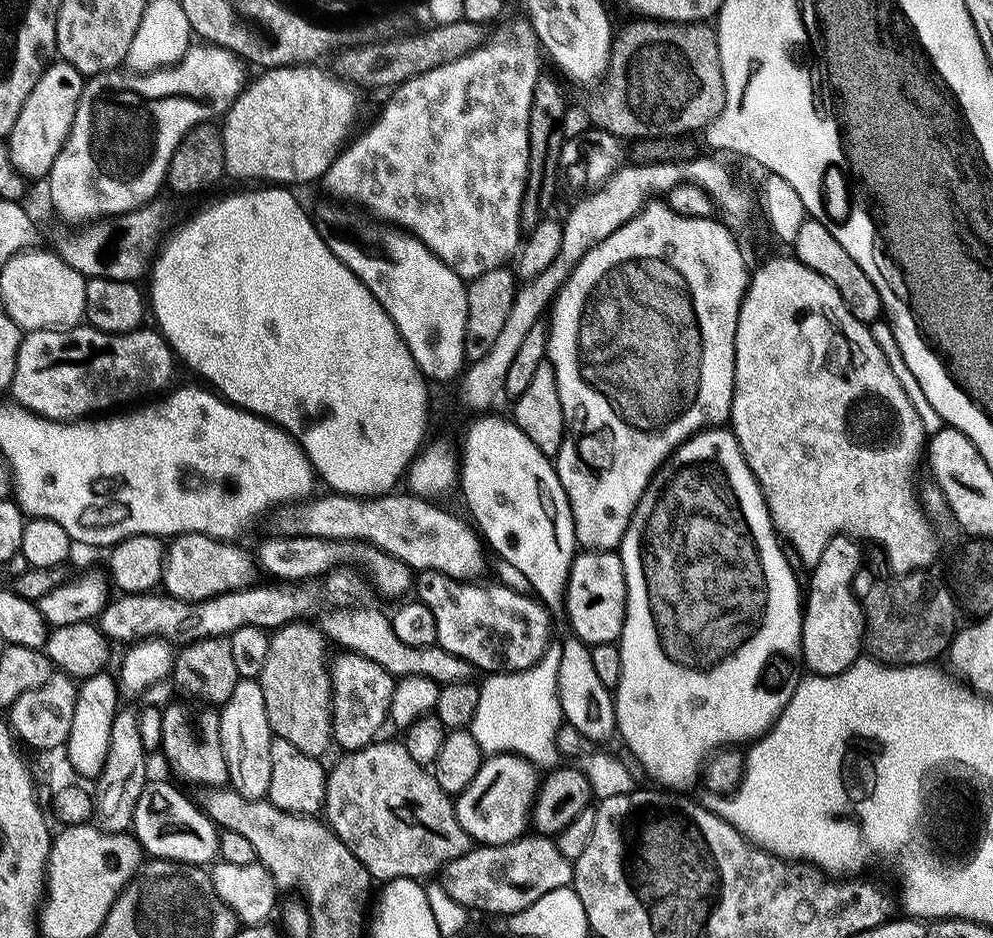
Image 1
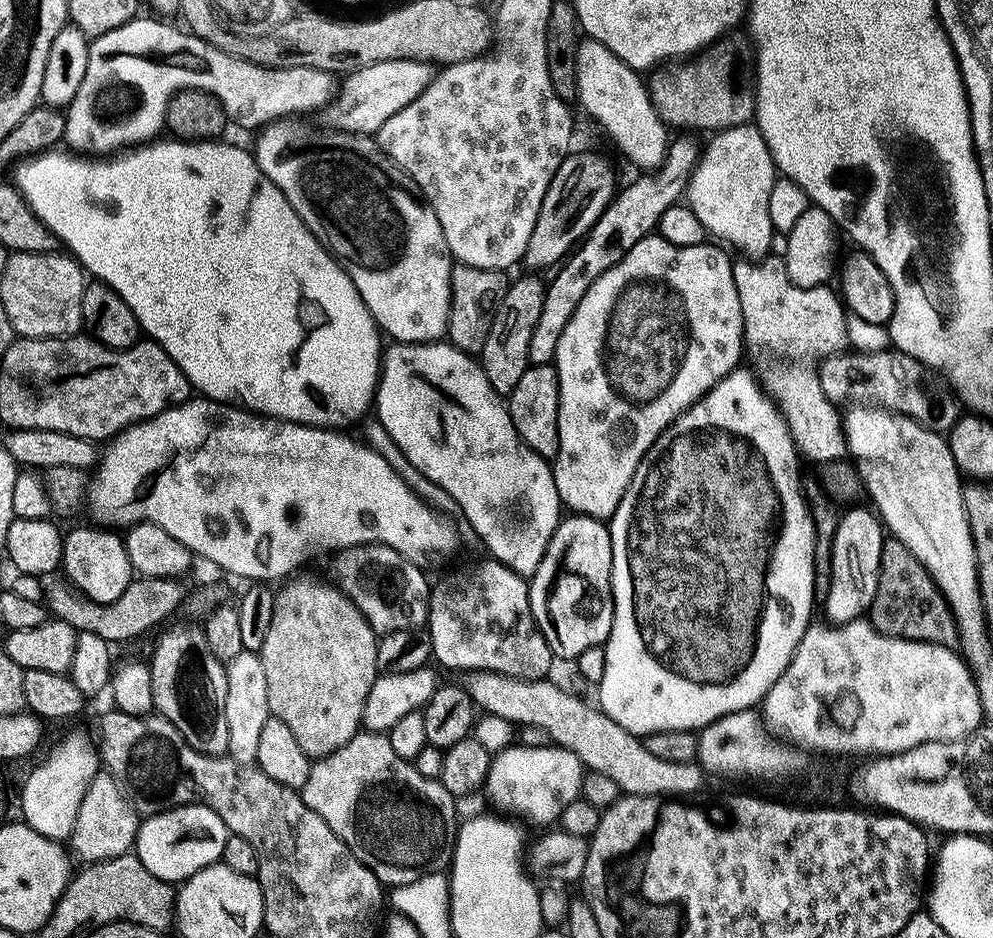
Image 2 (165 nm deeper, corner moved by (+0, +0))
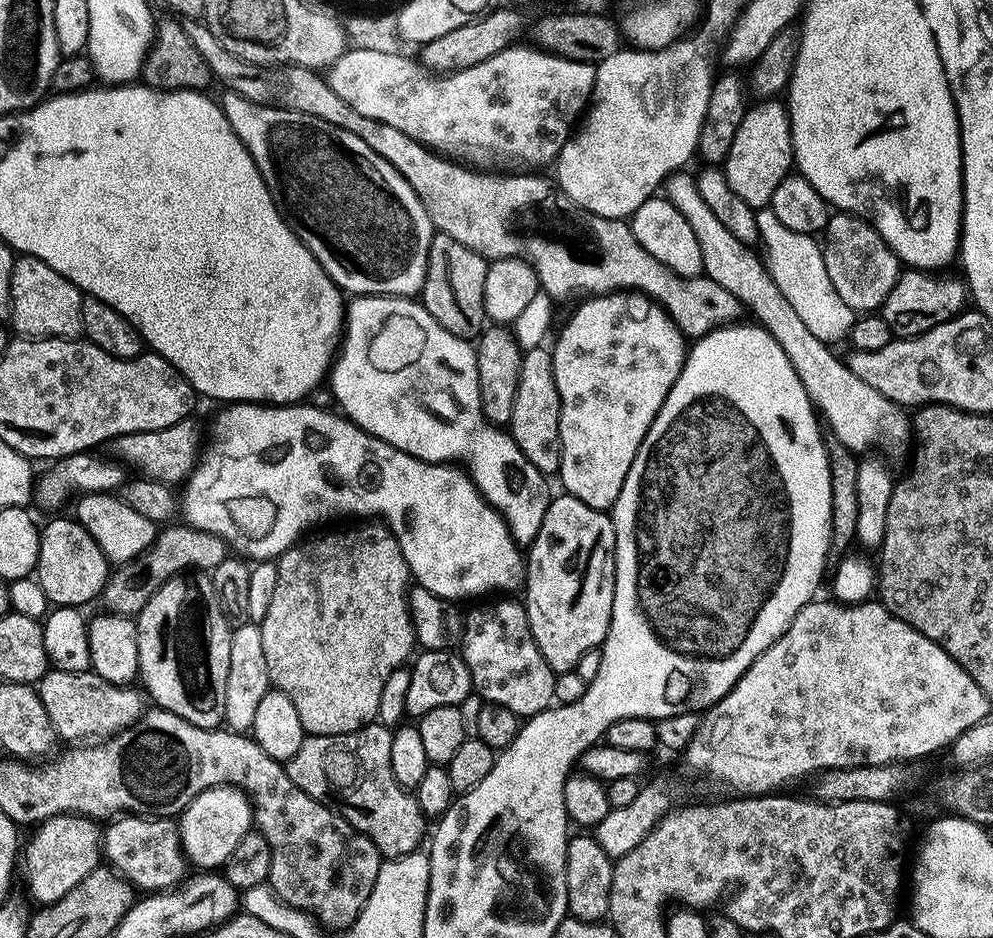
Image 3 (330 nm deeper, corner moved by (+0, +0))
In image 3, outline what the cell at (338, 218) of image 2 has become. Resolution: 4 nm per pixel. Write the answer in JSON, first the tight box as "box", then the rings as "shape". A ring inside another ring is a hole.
{"box":[218,91,434,297],"shape":[[[225,91],[218,103],[234,134],[254,158],[266,186],[293,234],[318,258],[333,282],[345,293],[357,296],[415,297],[424,286],[426,262],[434,235],[432,219],[414,194],[410,182],[382,154],[370,150],[358,134],[330,126],[322,118],[250,102],[242,94]]]}

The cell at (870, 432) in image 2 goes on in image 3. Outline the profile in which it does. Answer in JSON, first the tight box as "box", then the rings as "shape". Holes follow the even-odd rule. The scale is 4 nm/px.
{"box":[666,170,910,454],"shape":[[[681,170],[673,172],[668,177],[666,198],[680,211],[682,218],[686,218],[686,222],[690,222],[690,230],[694,230],[694,238],[698,238],[698,247],[702,249],[702,262],[704,263],[703,275],[718,282],[718,286],[722,286],[722,290],[730,290],[730,294],[734,294],[734,298],[738,298],[747,311],[749,308],[757,316],[753,317],[758,321],[760,327],[766,329],[773,336],[778,342],[778,346],[782,346],[786,358],[790,358],[790,366],[794,366],[794,374],[798,374],[806,394],[812,399],[813,409],[822,414],[823,423],[825,425],[828,423],[827,427],[831,432],[849,450],[857,454],[864,454],[863,452],[867,448],[900,448],[907,440],[909,443],[910,420],[905,409],[893,400],[887,400],[885,396],[878,394],[878,390],[866,386],[866,382],[862,382],[862,378],[858,378],[858,374],[851,372],[841,357],[839,360],[828,349],[831,347],[825,341],[814,338],[814,334],[810,334],[808,327],[802,323],[802,318],[798,318],[794,306],[790,306],[790,302],[786,302],[786,294],[782,294],[782,290],[778,290],[778,286],[772,275],[768,273],[763,259],[757,253],[755,256],[749,245],[738,242],[738,238],[734,238],[734,234],[730,234],[730,230],[726,230],[726,226],[722,226],[722,221],[711,212],[710,206],[706,206],[706,202],[702,202],[702,196],[698,194],[696,176],[692,174],[687,176],[686,173],[687,171]]]}

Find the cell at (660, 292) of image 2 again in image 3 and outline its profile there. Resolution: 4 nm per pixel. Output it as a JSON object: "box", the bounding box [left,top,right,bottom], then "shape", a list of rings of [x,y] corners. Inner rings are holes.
{"box":[551,290,686,510],"shape":[[[617,290],[585,301],[565,322],[556,348],[551,349],[560,395],[562,462],[558,480],[564,483],[567,495],[586,502],[586,506],[611,510],[618,494],[622,494],[622,482],[630,474],[642,438],[646,438],[666,394],[684,369],[686,337],[655,300],[640,292]]]}

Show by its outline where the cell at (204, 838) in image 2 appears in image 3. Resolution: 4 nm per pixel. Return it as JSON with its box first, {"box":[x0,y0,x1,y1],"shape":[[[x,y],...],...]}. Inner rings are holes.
{"box":[178,785,254,870],"shape":[[[216,785],[196,795],[194,801],[181,812],[178,820],[180,843],[191,865],[202,870],[216,870],[230,856],[234,847],[251,831],[254,809],[251,800],[236,785]]]}

